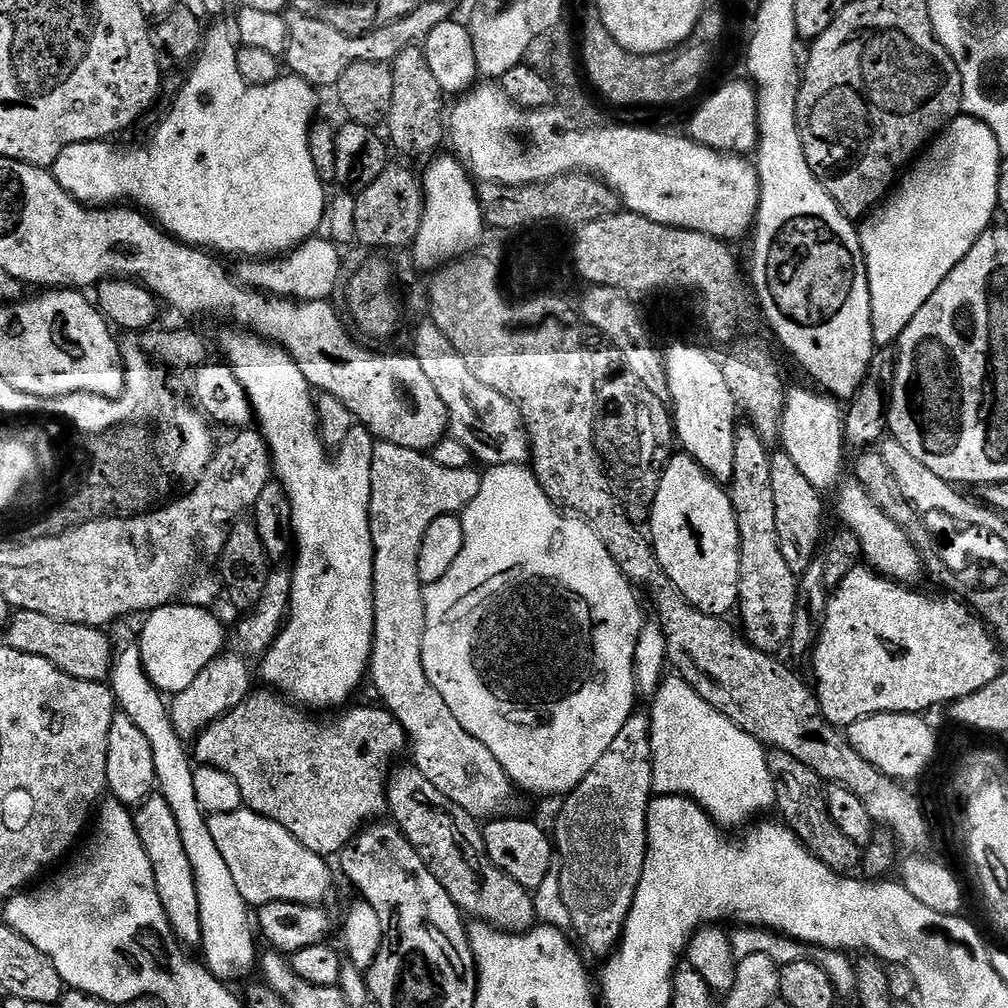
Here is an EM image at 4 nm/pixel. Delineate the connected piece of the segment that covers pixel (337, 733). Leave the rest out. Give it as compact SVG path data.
M272 690L263 691L253 691L241 704L234 706L234 710L230 710L225 716L220 717L219 720L215 720L213 724L209 724L196 737L194 741L194 747L196 747L196 752L194 748L195 763L200 766L217 768L223 772L228 772L230 778L234 778L234 782L238 782L238 790L242 790L242 798L244 799L243 807L247 808L249 812L257 812L259 816L264 816L268 820L278 822L278 826L282 826L282 830L286 830L294 838L298 838L298 842L302 842L302 846L306 846L306 850L314 850L314 854L325 858L339 857L344 847L365 826L371 825L377 818L383 817L380 815L385 815L388 806L388 798L386 795L386 773L389 771L388 763L391 760L398 759L403 752L405 755L406 749L409 747L408 736L404 733L404 727L383 706L375 706L376 708L349 707L337 715L341 715L337 720L315 720L312 717L315 715L309 714L303 707L289 702L283 695L277 694Z

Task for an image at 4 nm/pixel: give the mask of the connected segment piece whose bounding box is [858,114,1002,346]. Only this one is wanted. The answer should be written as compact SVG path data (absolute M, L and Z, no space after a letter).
M961 114L949 122L947 128L924 149L919 159L899 177L894 191L883 201L882 206L869 212L863 223L859 225L860 245L864 251L864 261L870 282L870 314L874 326L874 342L878 346L892 346L899 341L906 326L910 326L910 318L914 318L914 314L918 314L918 310L922 310L922 306L926 306L930 294L934 294L934 290L938 290L938 286L942 286L942 282L950 274L950 270L954 270L954 266L958 266L958 262L962 262L962 258L966 258L966 254L970 254L974 242L978 242L980 235L988 231L993 223L992 215L995 217L998 212L998 178L1000 177L1001 159L1002 153L998 146L998 138L994 138L994 130L990 130L990 126L986 126L986 122L975 120L973 116L967 114Z

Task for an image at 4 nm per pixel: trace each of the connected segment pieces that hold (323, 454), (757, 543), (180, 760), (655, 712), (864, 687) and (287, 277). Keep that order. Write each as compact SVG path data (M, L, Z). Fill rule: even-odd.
M235 330L236 332L224 332L220 336L220 348L224 351L223 359L226 361L229 368L232 369L232 373L238 378L238 382L242 382L242 386L246 390L246 394L250 398L250 402L252 403L252 411L254 413L255 423L258 425L259 431L262 433L264 440L269 446L270 455L272 458L272 466L274 469L275 479L283 486L286 490L286 494L290 498L290 510L292 511L292 534L294 537L294 556L296 552L296 565L290 568L292 574L292 603L288 610L288 615L286 617L286 623L281 627L280 632L276 635L276 640L268 647L267 652L263 653L262 659L264 660L260 664L260 672L258 668L258 676L265 680L267 687L272 690L279 690L285 697L291 698L297 705L303 706L308 710L316 710L312 708L336 708L335 710L340 710L345 707L349 703L348 699L351 698L352 695L356 692L356 687L359 686L360 683L365 683L366 677L370 672L370 661L372 658L372 643L374 642L374 582L372 579L374 578L374 570L372 569L372 563L374 562L374 542L372 541L372 535L370 534L370 494L372 493L372 487L370 486L370 466L372 465L372 455L374 454L374 437L371 432L368 431L367 428L363 426L357 426L350 430L350 438L346 438L346 442L342 442L342 446L335 453L336 456L331 460L329 453L326 451L324 444L320 441L320 426L316 419L316 405L314 403L314 392L313 389L306 382L306 378L302 374L302 370L298 370L298 366L294 361L290 358L290 354L284 351L283 348L277 346L272 342L265 342L260 339L259 336L255 334L249 334L244 330Z
M747 422L737 423L734 434L734 474L730 481L732 509L736 511L738 534L740 535L740 599L738 613L744 623L743 635L749 644L759 652L780 654L789 647L794 630L794 610L798 610L798 573L790 570L786 558L782 554L782 546L778 546L778 521L774 511L774 485L770 483L772 458L769 445Z
M120 622L111 629L110 639L112 641L113 657L112 670L110 673L110 687L112 695L115 696L119 709L123 715L128 716L142 734L146 734L146 742L150 742L150 750L154 752L154 774L156 775L156 788L159 795L166 798L170 810L174 813L174 822L178 822L178 831L182 833L182 847L186 849L186 858L190 858L190 870L194 870L194 886L198 886L198 910L202 922L202 938L200 939L199 951L204 951L202 963L205 968L214 974L222 983L236 986L239 980L247 981L251 972L255 973L258 968L258 951L256 942L258 938L257 929L254 927L254 916L250 911L250 905L242 898L237 884L230 874L230 866L226 866L226 858L218 851L217 844L210 834L208 816L198 806L198 798L194 791L194 760L186 749L185 741L174 730L170 704L167 699L150 682L146 670L142 666L142 654L140 653L140 641L137 629L131 628L131 623Z
M672 674L661 683L660 688L655 696L651 697L650 719L652 722L652 791L656 794L690 794L691 799L695 800L721 829L736 828L732 830L740 830L749 822L755 821L759 812L768 812L777 807L776 802L776 783L770 774L770 766L768 765L768 752L764 745L758 743L750 734L746 734L738 726L734 726L734 722L730 722L730 718L726 718L726 714L722 714L718 710L714 710L714 706L710 706L710 702L706 702L701 698L689 684L680 679L679 675Z
M857 566L831 593L828 616L820 628L810 661L812 676L816 679L816 701L824 717L837 728L847 729L849 724L879 712L927 713L927 708L935 704L947 706L953 700L974 694L974 690L982 690L982 686L990 686L990 682L1005 671L1006 664L1000 657L1001 645L988 625L977 618L967 604L952 595L928 597L916 590L887 580L867 566Z
M313 238L304 241L298 248L291 252L281 255L279 258L269 259L267 262L248 262L241 270L239 279L245 285L251 286L265 294L279 296L281 298L291 298L297 302L307 302L310 300L328 300L331 292L337 291L338 285L342 280L342 252L337 245L333 244L331 239Z

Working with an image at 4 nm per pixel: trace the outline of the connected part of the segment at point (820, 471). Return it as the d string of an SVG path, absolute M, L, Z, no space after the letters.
M812 388L787 389L788 397L784 403L778 440L779 443L784 443L781 444L782 451L794 458L794 466L802 470L810 486L824 494L827 493L827 488L832 488L839 482L840 475L844 472L844 422L842 408L836 405L839 403L831 395Z

